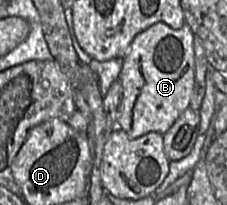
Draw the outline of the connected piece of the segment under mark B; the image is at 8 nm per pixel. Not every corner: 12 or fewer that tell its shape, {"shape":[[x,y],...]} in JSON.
{"shape":[[194,34],[133,39],[116,127],[164,134],[189,107]]}

